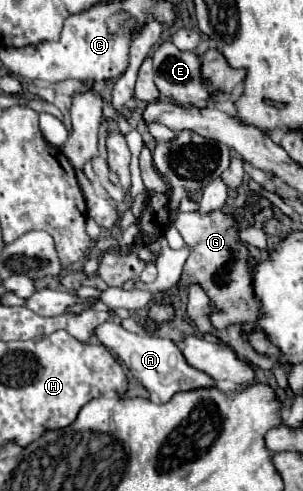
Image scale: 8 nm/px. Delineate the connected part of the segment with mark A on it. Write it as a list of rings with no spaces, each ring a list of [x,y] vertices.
[[[105,321],[105,323],[97,325],[95,337],[101,341],[101,345],[115,351],[119,355],[119,359],[127,365],[127,369],[133,373],[133,377],[139,379],[143,383],[143,387],[147,391],[155,393],[163,403],[169,401],[179,391],[191,391],[197,387],[213,387],[215,385],[211,381],[211,377],[207,377],[205,373],[199,373],[197,369],[191,369],[191,365],[187,365],[187,361],[183,361],[183,353],[171,339],[137,335],[137,333],[125,331],[121,325],[117,325],[113,321],[111,323]]]

